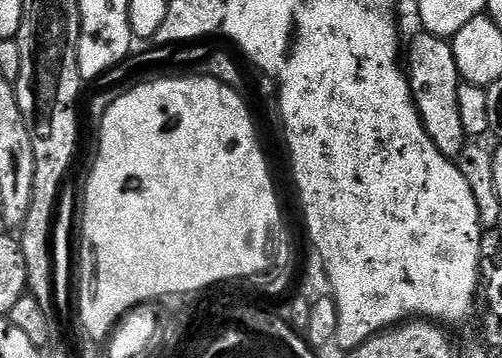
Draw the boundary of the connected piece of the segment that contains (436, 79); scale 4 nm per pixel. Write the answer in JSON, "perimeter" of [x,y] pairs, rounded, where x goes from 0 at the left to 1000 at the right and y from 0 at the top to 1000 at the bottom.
{"perimeter":[[[833,87],[815,131],[813,123],[809,131],[809,207],[837,335],[857,388],[886,436],[908,444],[932,380],[920,360],[920,327],[914,324],[912,249],[920,223],[912,182],[906,179],[898,117],[853,89]]]}

